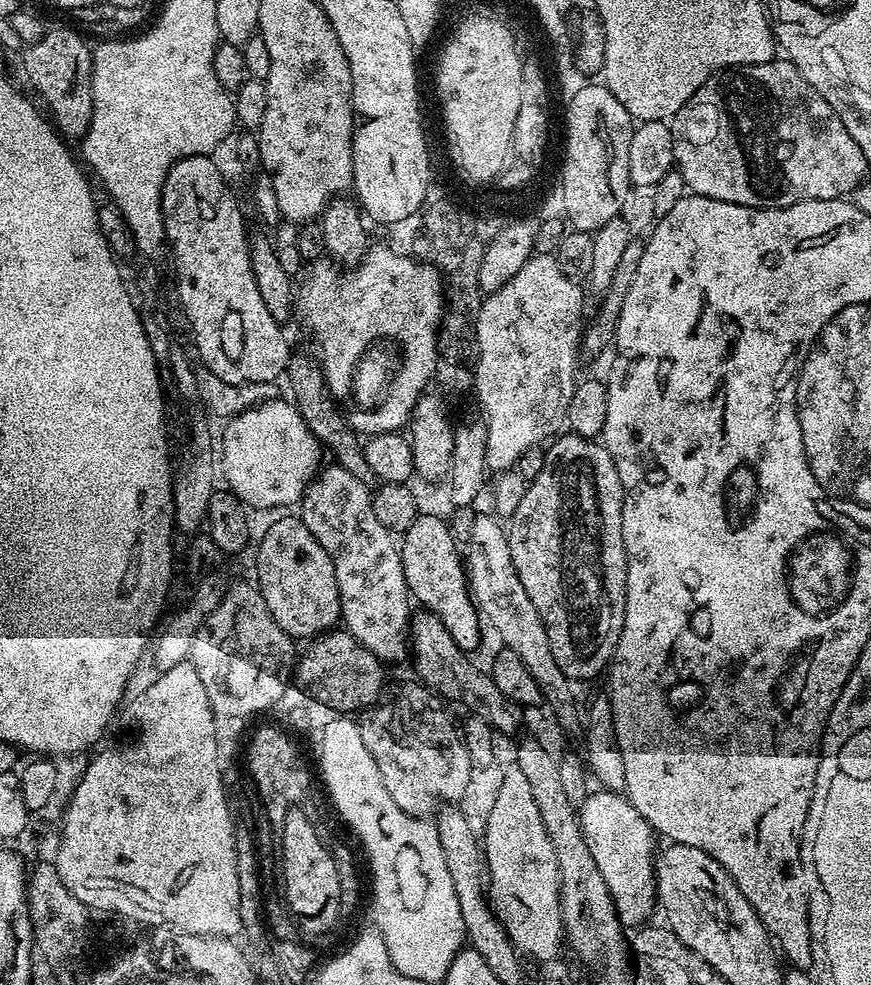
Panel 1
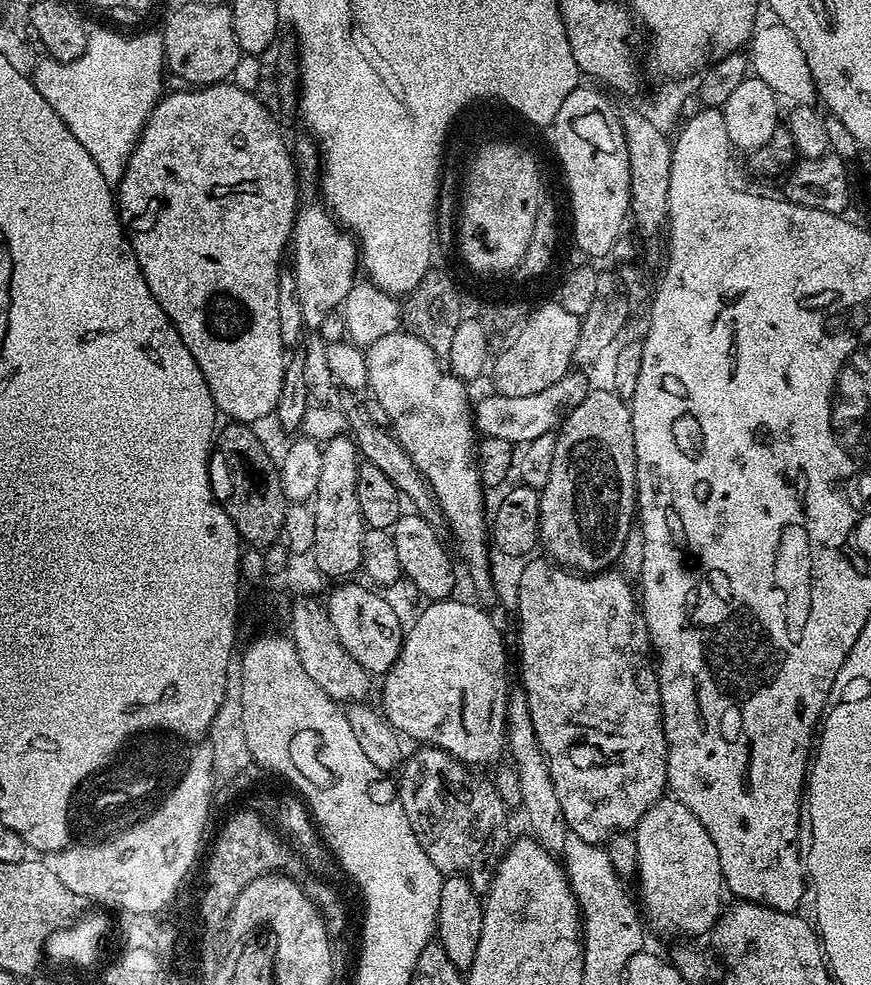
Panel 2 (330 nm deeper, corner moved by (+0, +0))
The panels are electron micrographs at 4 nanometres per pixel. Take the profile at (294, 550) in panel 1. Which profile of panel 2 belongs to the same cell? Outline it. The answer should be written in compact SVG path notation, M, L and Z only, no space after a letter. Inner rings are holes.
M340 582L326 599L328 618L336 631L338 642L359 666L373 677L383 677L394 666L404 641L405 625L400 625L400 616L384 596L379 596L371 587Z

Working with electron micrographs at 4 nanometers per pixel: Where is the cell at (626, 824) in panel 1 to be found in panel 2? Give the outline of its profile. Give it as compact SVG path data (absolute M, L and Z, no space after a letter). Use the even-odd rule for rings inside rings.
M661 798L642 814L642 818L636 824L634 837L637 844L637 868L635 879L640 879L640 904L642 916L649 924L660 932L669 932L676 936L700 936L711 933L716 927L716 921L722 915L722 903L720 904L720 888L725 887L722 866L718 858L718 850L710 834L706 834L706 826L682 806L682 802L675 798Z

